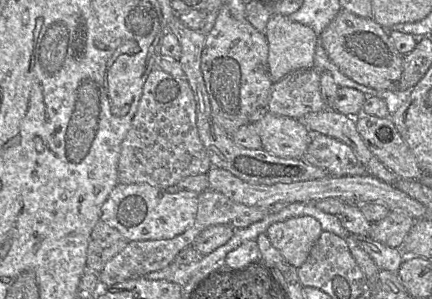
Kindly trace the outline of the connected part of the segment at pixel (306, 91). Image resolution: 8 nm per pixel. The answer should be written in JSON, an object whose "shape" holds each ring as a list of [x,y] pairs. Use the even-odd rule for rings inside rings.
{"shape":[[[314,67],[299,69],[275,82],[270,92],[268,112],[298,120],[307,113],[324,110],[320,74]]]}

